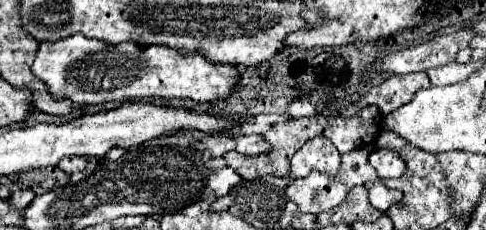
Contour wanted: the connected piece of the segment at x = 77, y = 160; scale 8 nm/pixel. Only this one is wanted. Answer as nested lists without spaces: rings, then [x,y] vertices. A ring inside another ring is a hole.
[[[65,157],[65,159],[59,163],[59,167],[61,167],[65,173],[73,175],[73,173],[77,173],[77,171],[85,171],[87,161],[85,161],[83,157]]]

